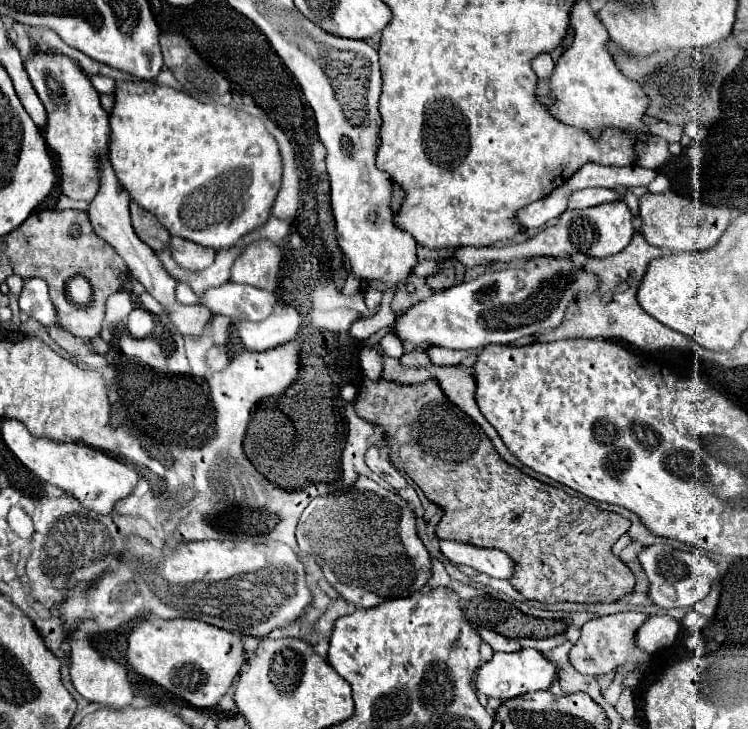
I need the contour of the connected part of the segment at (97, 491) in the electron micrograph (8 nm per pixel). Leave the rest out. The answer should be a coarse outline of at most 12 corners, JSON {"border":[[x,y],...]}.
{"border":[[1,426],[9,450],[43,482],[109,514],[139,476],[85,444]]}

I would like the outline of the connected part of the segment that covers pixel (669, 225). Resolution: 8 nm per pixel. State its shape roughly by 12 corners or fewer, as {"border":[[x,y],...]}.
{"border":[[675,192],[639,204],[645,240],[707,250],[731,224],[727,208]]}

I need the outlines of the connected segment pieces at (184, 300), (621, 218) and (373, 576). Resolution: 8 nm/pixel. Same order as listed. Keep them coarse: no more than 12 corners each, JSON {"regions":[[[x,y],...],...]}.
{"regions":[[[177,282],[175,296],[181,304],[195,304],[199,298],[189,282]],[[625,202],[565,210],[523,244],[457,248],[467,268],[577,252],[607,258],[635,228]],[[359,476],[311,500],[301,552],[359,608],[431,576],[415,512]]]}

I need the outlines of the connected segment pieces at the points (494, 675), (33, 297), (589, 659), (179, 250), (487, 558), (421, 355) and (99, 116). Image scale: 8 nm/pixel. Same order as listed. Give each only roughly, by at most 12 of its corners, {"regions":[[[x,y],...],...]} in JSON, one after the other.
{"regions":[[[533,648],[495,652],[473,688],[511,700],[547,690],[557,668]],[[29,278],[19,308],[45,328],[61,326],[47,282]],[[647,614],[591,618],[569,662],[599,676],[645,662],[633,644]],[[171,236],[173,260],[187,272],[201,272],[215,250]],[[441,540],[453,564],[511,578],[513,560],[495,548]],[[421,350],[403,354],[405,368],[427,368],[429,358]],[[65,54],[23,62],[63,194],[91,202],[109,114]]]}

